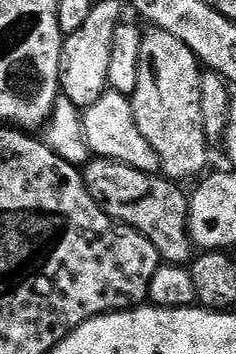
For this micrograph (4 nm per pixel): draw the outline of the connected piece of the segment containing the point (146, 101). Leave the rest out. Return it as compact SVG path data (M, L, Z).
M156 29L142 34L139 85L135 85L135 93L131 96L135 125L139 125L139 133L147 137L147 145L159 155L160 174L166 179L196 180L209 163L211 140L205 135L201 112L202 74L203 67L196 53L187 49L183 41Z

